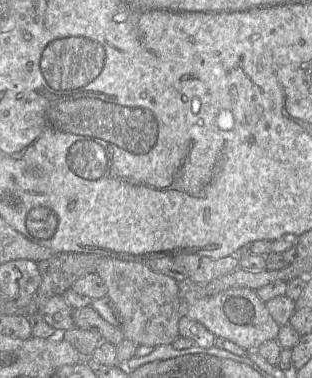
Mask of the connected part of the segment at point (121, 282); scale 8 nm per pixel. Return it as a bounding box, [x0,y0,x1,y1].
[95,256,183,347]

